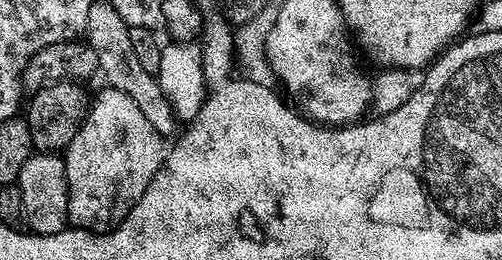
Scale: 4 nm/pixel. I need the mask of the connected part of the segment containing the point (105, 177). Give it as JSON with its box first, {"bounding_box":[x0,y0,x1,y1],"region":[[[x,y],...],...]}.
{"bounding_box":[63,87,165,233],"region":[[[110,87],[96,95],[84,112],[73,139],[67,144],[63,166],[67,169],[67,220],[76,229],[105,233],[127,218],[129,211],[145,195],[155,172],[163,166],[165,141],[145,119],[137,103],[121,91]]]}

